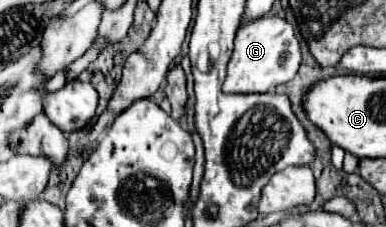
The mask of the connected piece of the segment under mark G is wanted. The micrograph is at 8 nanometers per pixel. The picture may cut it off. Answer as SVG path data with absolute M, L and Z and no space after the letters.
M263 16L237 30L235 50L227 66L223 92L237 92L237 94L273 92L275 86L293 80L299 62L301 62L301 46L293 26L279 16Z

